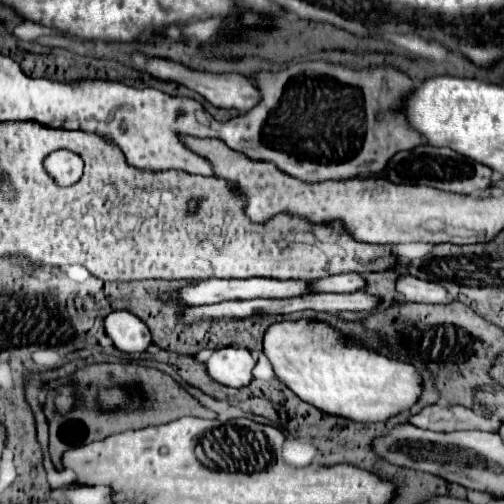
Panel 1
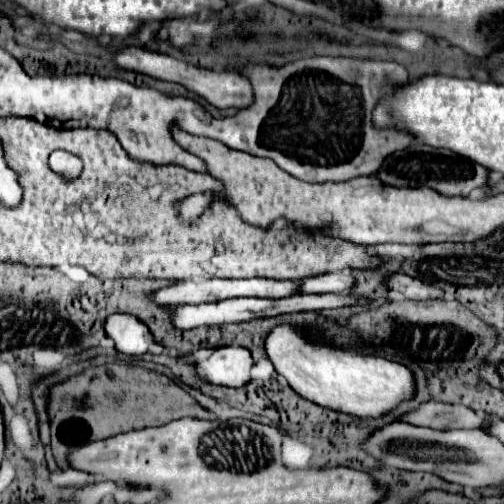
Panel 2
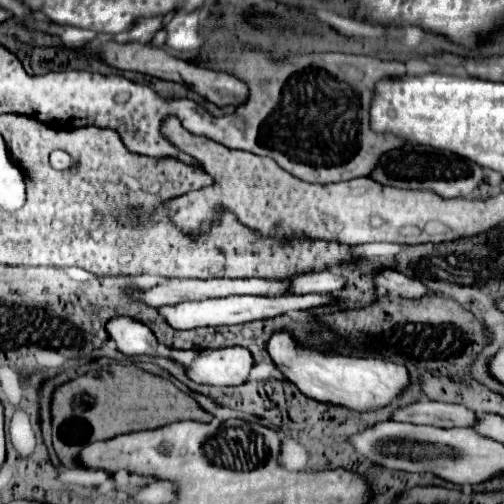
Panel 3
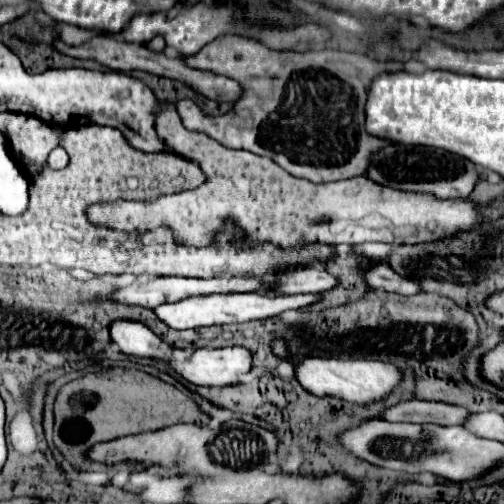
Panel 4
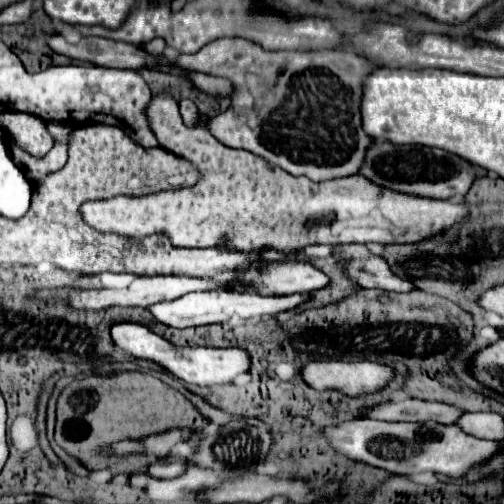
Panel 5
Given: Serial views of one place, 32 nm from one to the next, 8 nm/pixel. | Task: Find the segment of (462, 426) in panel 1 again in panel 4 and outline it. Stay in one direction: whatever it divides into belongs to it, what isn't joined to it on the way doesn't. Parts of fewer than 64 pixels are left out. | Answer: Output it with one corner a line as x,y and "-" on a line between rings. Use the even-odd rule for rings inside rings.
404,400
380,414
382,420
388,422
432,422
440,426
462,424
470,412
460,406
444,404
444,402
426,402
426,400

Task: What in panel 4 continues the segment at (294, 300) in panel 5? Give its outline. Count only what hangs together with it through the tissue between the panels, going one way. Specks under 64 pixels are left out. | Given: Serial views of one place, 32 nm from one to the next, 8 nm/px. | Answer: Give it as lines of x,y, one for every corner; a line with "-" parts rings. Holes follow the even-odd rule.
208,294
208,296
188,296
184,300
172,302
172,304
160,304
154,310
154,314
176,330
186,328
200,328
200,326
212,326
212,324
230,324
234,320
248,322
248,320
260,320
278,316
286,310
296,310
302,306
308,306
316,302
316,294
296,294
296,296
284,296
284,294

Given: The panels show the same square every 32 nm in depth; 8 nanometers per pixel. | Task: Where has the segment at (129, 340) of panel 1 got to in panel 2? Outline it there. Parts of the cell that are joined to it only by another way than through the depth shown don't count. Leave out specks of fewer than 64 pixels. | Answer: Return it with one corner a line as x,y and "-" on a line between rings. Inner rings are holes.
112,314
106,320
106,334
116,342
116,350
122,354
162,354
164,348
156,346
156,340
146,324
128,314

